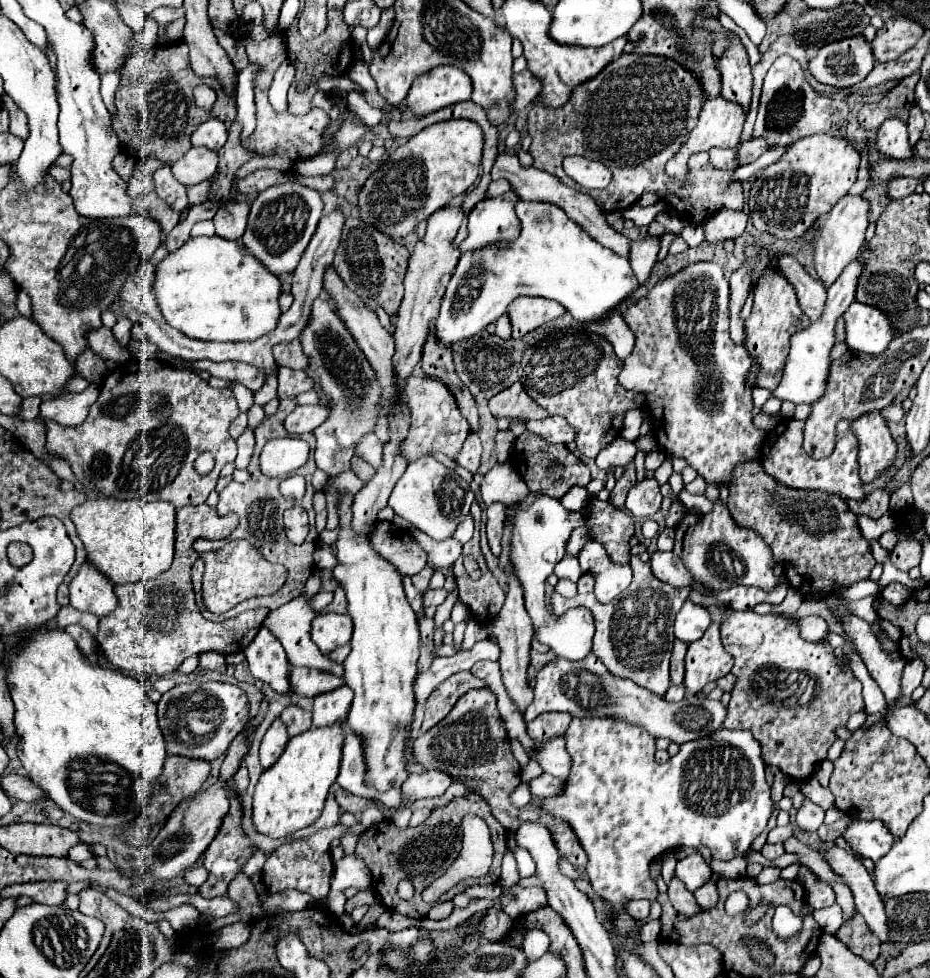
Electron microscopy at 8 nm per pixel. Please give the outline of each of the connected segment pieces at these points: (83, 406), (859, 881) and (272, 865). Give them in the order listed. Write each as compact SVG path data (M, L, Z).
M91 383L85 391L81 393L65 393L64 395L44 400L41 403L41 419L53 419L63 425L79 425L87 413L89 407L97 401L99 387Z
M831 847L827 849L825 859L829 861L831 869L847 879L849 889L855 895L857 913L863 915L863 919L869 923L869 929L883 945L889 945L889 923L885 919L885 905L881 895L877 893L867 869L845 849Z
M341 823L333 825L333 827L327 827L327 829L321 829L309 837L303 837L303 839L295 839L295 841L289 841L281 847L277 847L265 867L263 867L263 885L269 893L279 893L279 891L285 891L285 889L299 889L299 891L305 891L309 893L313 899L317 897L325 897L327 891L329 891L329 881L331 881L331 873L333 873L333 859L331 859L331 853L329 853L329 843L335 839L335 837L343 837L345 833L351 833L351 835L361 835L365 831L365 827L361 827L361 823L353 825L353 827L345 827Z

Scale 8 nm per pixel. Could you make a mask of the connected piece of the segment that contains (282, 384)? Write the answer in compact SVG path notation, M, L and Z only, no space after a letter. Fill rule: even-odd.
M279 367L277 379L279 400L310 391L314 385L312 378L307 376L304 370L294 371L288 367Z

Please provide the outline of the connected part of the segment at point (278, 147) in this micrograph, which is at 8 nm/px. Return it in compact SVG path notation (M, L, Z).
M263 69L255 79L255 105L257 105L257 127L255 131L241 141L241 145L257 155L281 155L293 161L315 157L323 151L325 145L325 129L329 125L329 115L323 109L311 109L307 115L295 117L289 113L277 113L267 99L267 91L271 85L271 69Z

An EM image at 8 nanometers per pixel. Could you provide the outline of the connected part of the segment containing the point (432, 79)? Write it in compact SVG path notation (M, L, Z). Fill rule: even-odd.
M441 65L419 75L405 99L407 109L415 117L425 117L451 103L471 97L471 79L453 65Z

